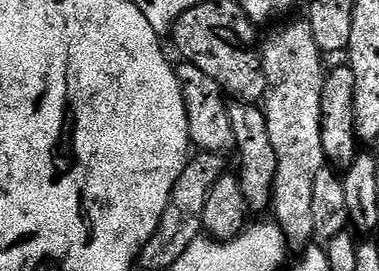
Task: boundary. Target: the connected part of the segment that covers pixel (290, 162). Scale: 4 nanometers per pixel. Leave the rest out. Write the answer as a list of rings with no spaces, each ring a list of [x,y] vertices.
[[[300,17],[296,19],[293,23],[288,23],[285,27],[280,27],[268,40],[263,40],[262,43],[262,54],[260,57],[260,64],[262,69],[266,73],[266,85],[268,86],[268,91],[265,93],[262,106],[264,109],[264,116],[266,117],[266,125],[270,128],[270,141],[274,144],[274,157],[278,161],[278,169],[276,170],[276,176],[274,177],[274,189],[272,190],[272,206],[270,208],[271,214],[276,214],[274,216],[274,221],[279,224],[284,234],[284,238],[288,241],[289,248],[304,249],[309,246],[317,238],[316,230],[314,229],[314,217],[310,214],[310,208],[312,207],[313,194],[314,194],[314,180],[317,179],[318,173],[326,165],[326,160],[324,158],[324,150],[322,149],[322,85],[324,84],[324,77],[326,74],[326,66],[324,67],[324,62],[326,62],[325,56],[318,49],[318,41],[314,41],[314,33],[310,29],[307,18]]]

